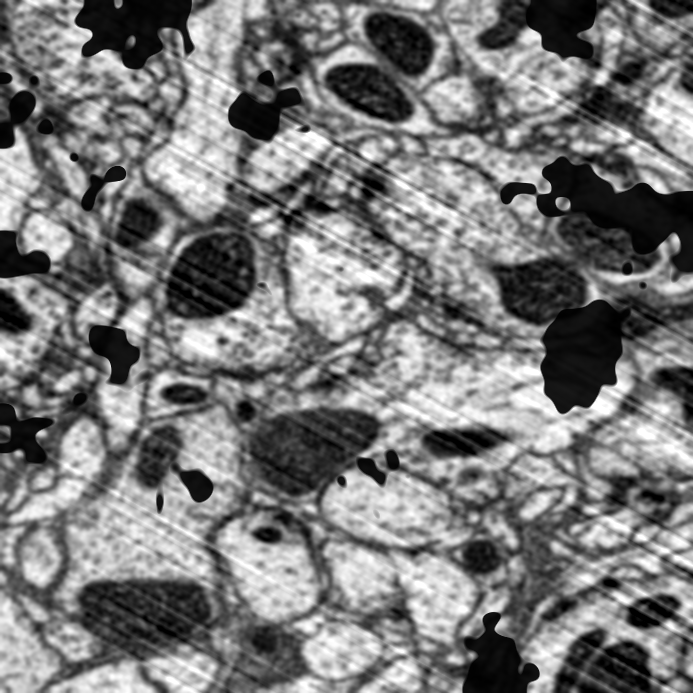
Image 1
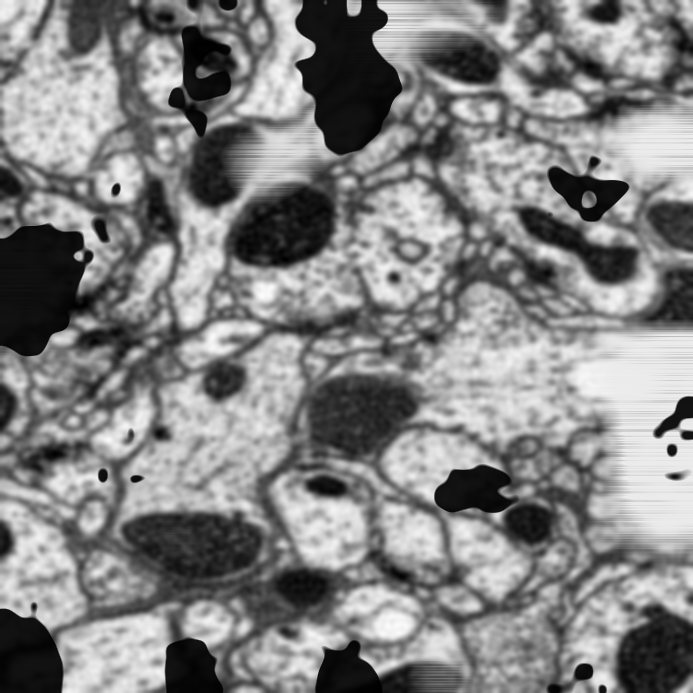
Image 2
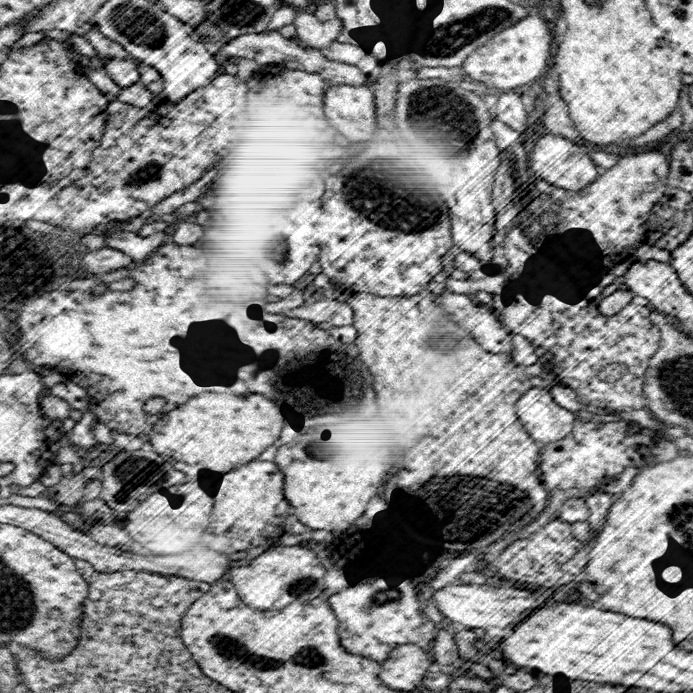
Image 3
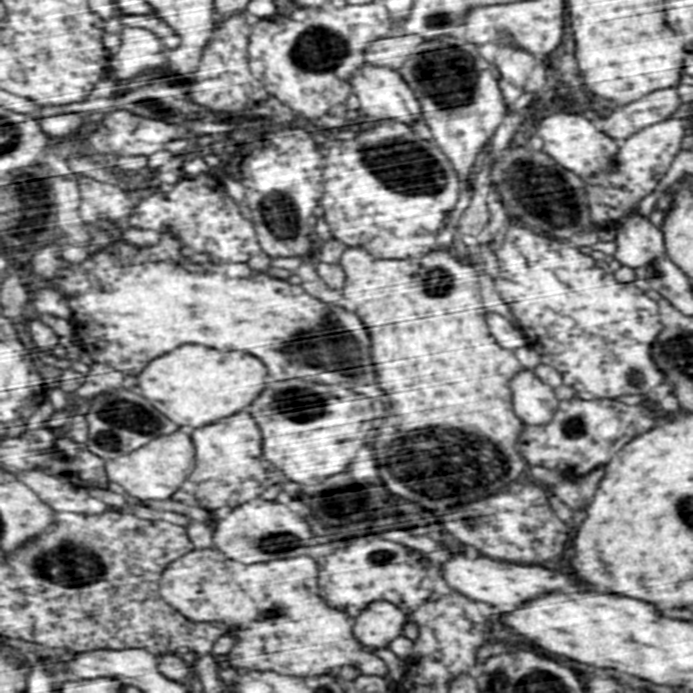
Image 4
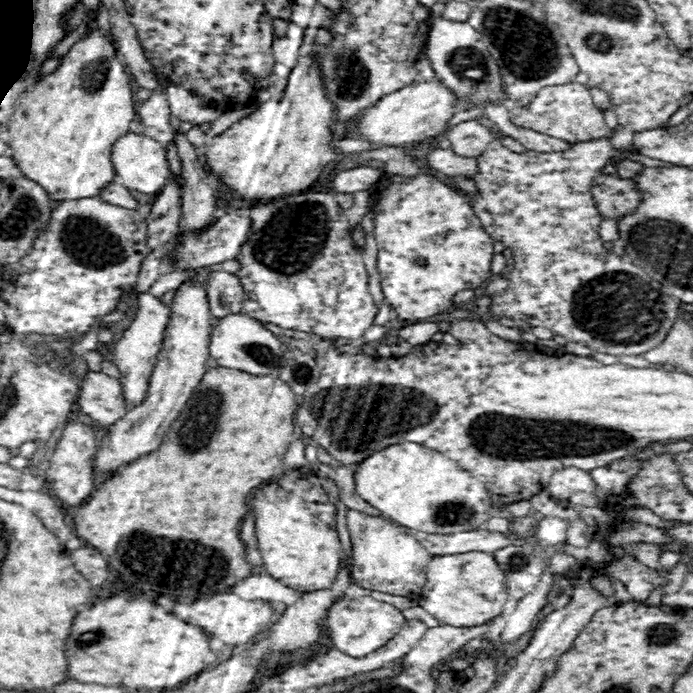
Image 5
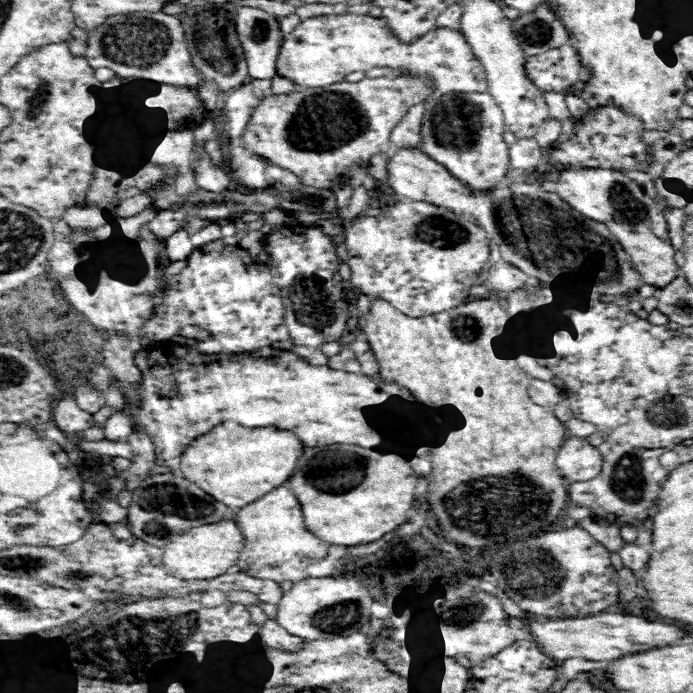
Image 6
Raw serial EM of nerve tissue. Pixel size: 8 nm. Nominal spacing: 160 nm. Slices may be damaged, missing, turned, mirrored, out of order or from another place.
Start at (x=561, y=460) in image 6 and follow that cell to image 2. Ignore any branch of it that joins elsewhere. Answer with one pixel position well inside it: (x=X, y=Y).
(x=131, y=422)

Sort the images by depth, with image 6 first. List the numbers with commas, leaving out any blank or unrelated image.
6, 4, 3, 2, 1, 5

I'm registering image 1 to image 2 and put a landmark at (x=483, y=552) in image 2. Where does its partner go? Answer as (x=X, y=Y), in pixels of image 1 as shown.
(x=434, y=583)

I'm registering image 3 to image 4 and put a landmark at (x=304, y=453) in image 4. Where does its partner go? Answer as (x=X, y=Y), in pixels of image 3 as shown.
(x=321, y=493)

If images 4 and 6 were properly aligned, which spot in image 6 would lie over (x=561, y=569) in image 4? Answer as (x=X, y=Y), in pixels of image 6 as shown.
(x=619, y=616)

